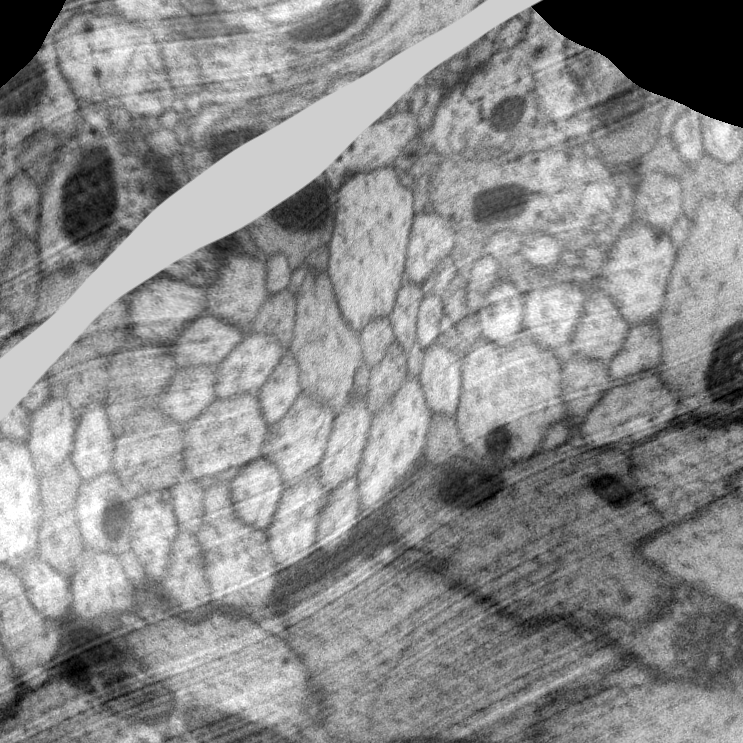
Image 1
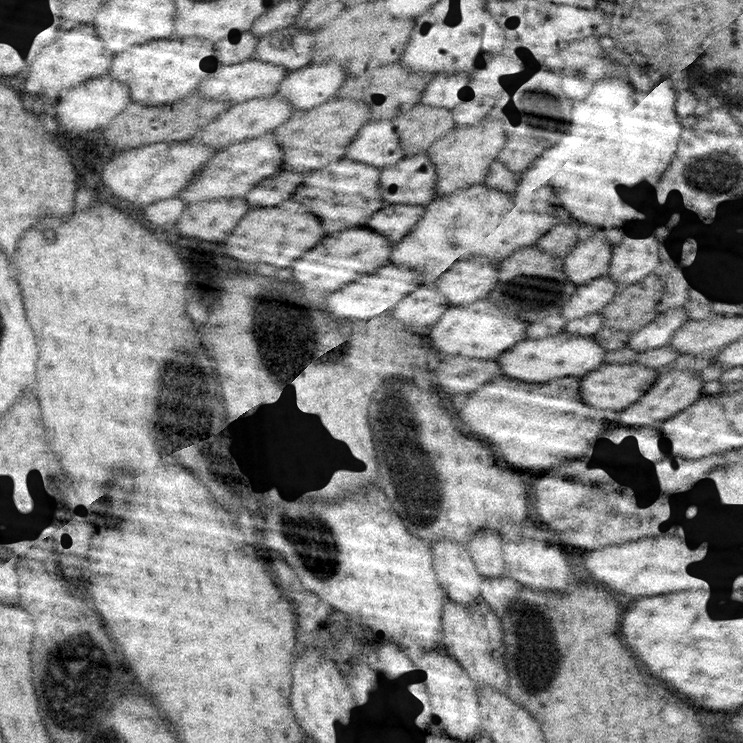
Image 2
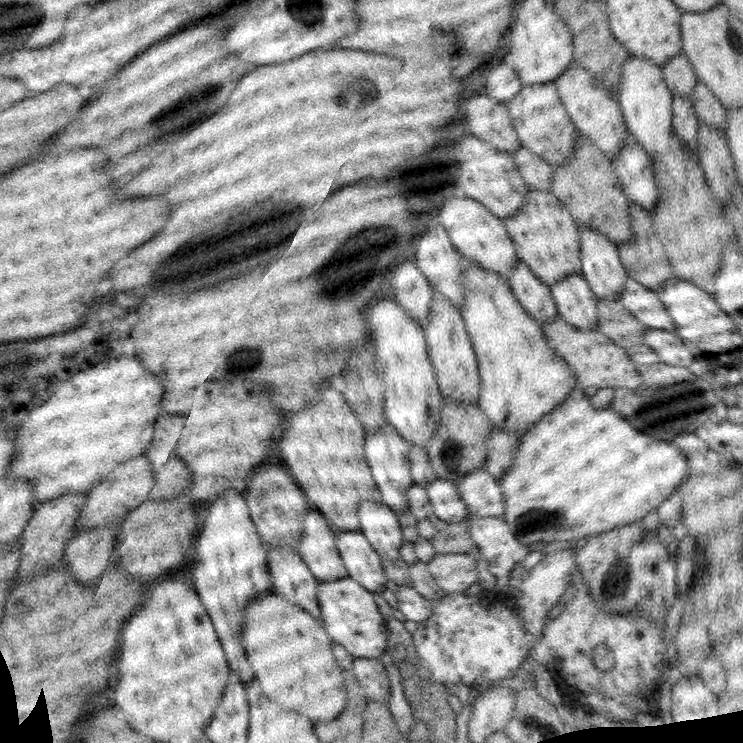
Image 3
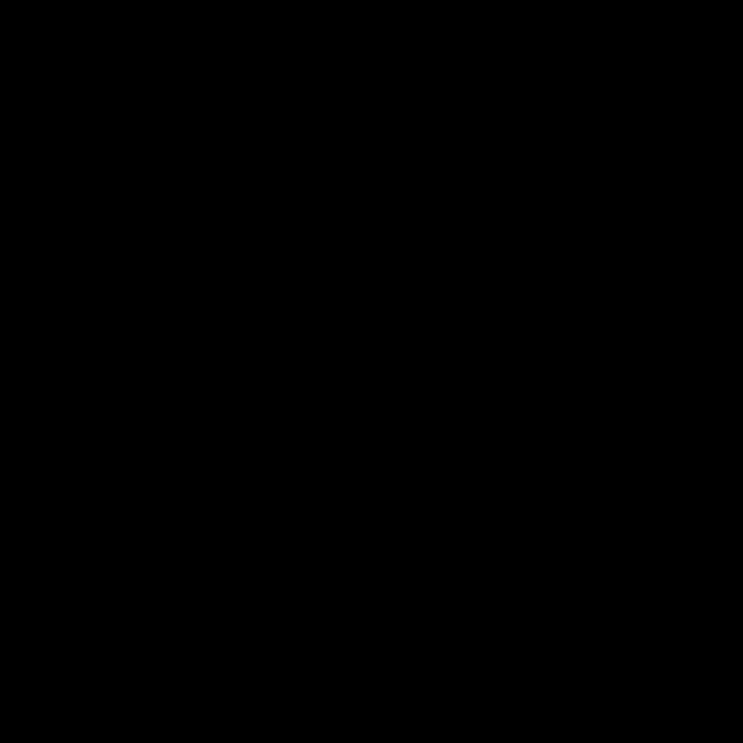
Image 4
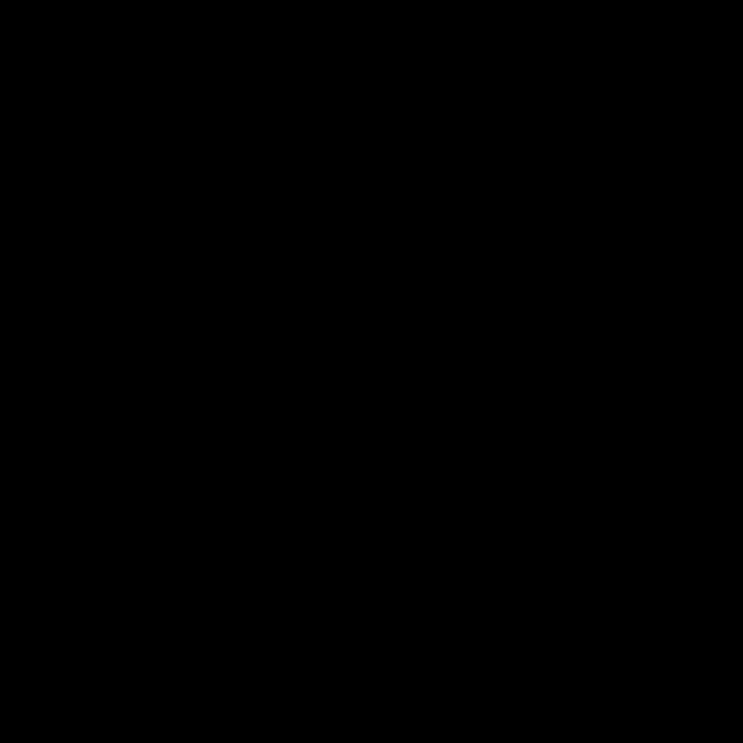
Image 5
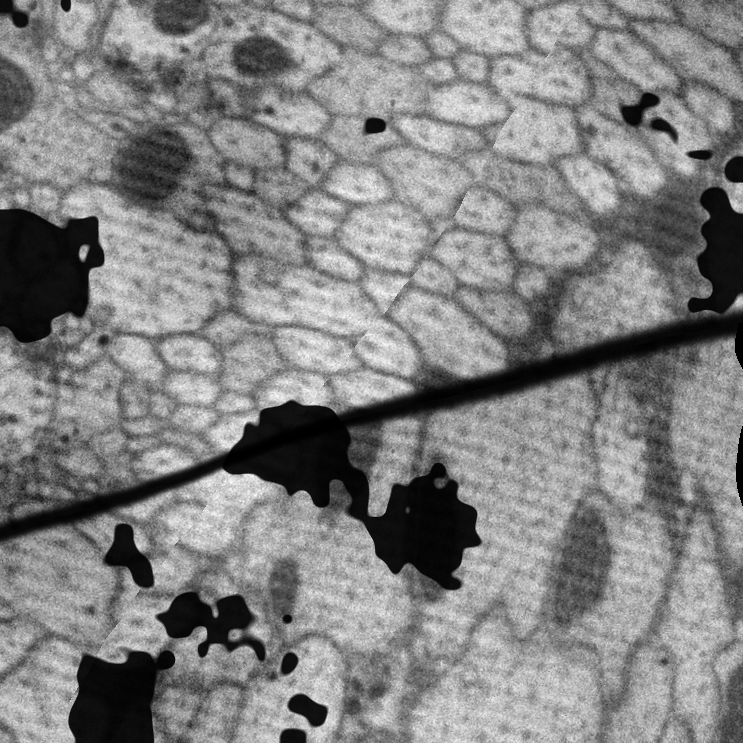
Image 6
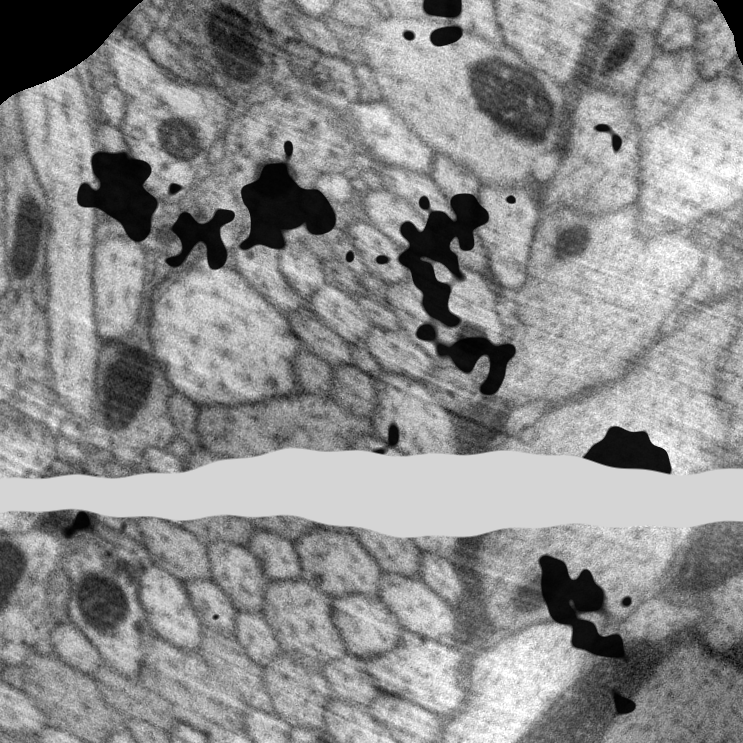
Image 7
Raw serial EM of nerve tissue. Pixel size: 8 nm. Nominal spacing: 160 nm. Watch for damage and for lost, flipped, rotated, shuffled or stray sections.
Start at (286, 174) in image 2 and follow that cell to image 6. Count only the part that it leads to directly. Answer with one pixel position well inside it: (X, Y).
(427, 275)

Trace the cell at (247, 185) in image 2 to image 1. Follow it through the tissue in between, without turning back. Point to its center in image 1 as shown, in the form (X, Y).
(155, 526)

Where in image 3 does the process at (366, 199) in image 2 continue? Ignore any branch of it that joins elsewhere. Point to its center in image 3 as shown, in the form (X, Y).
(545, 237)

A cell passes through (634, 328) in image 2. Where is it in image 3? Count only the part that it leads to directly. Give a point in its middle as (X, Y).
(452, 540)

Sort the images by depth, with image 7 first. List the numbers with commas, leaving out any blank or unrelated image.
7, 1, 6, 3, 2

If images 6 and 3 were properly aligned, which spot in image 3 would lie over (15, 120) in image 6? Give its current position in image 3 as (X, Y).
(734, 514)

